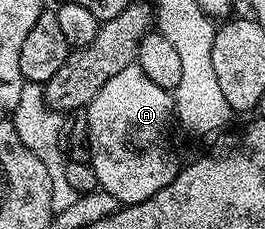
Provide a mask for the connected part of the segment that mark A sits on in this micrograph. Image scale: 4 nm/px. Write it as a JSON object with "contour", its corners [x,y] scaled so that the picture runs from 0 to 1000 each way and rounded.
{"contour":[[[525,284],[460,293],[325,472],[332,681],[362,803],[430,852],[457,900],[536,886],[566,852],[596,852],[679,760],[683,707],[649,690],[649,633],[634,620],[634,576],[657,550],[653,410],[577,362]]]}

